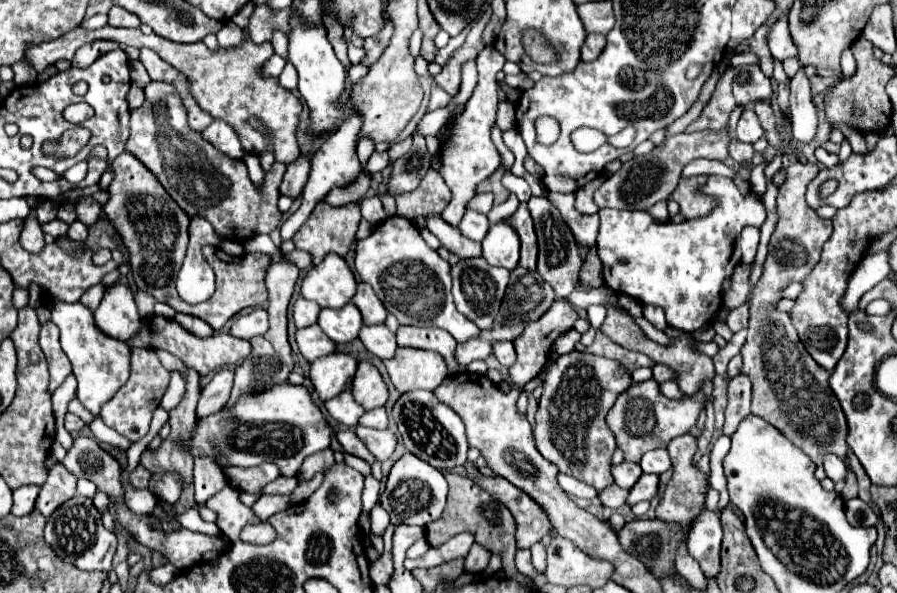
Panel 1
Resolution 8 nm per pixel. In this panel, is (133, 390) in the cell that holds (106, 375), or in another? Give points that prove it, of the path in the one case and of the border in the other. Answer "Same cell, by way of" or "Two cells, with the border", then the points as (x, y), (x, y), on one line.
Two cells, with the border (131, 347), (129, 379), (108, 402), (103, 404), (100, 417), (103, 424), (116, 430), (120, 436), (124, 436), (132, 443)

